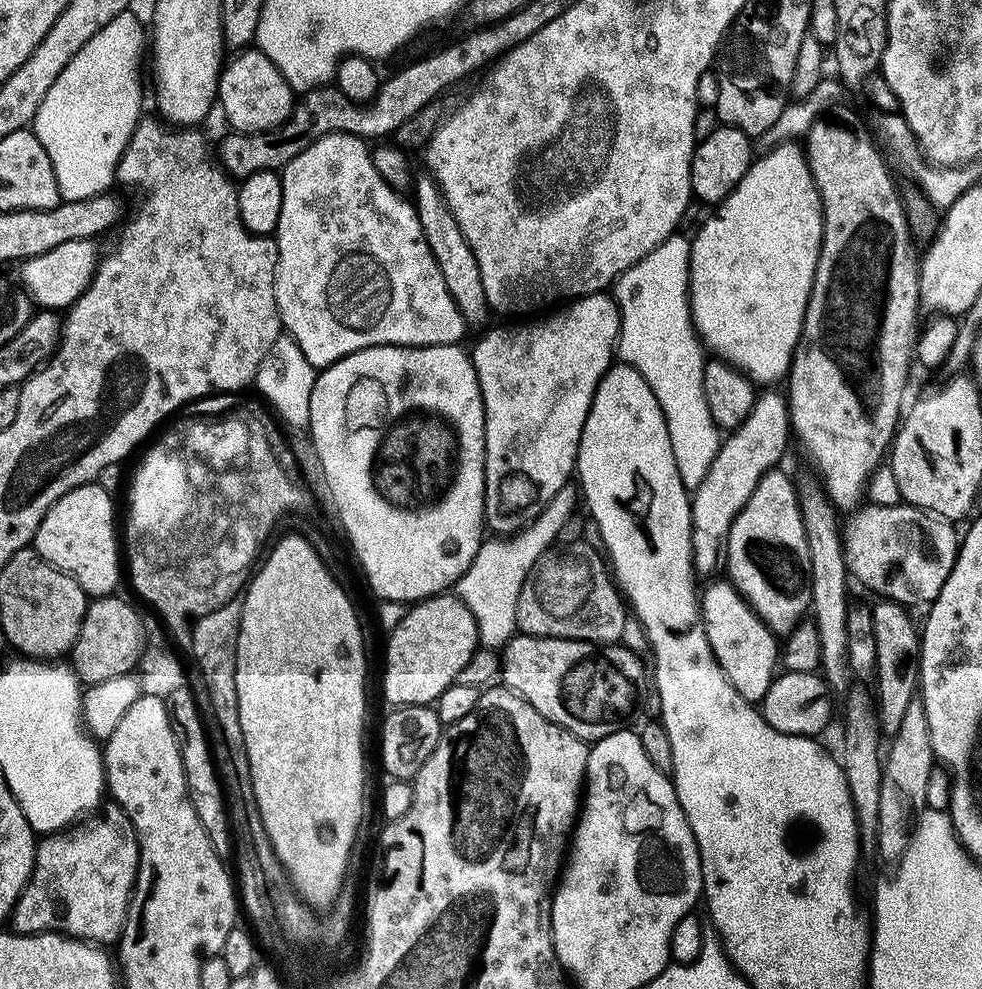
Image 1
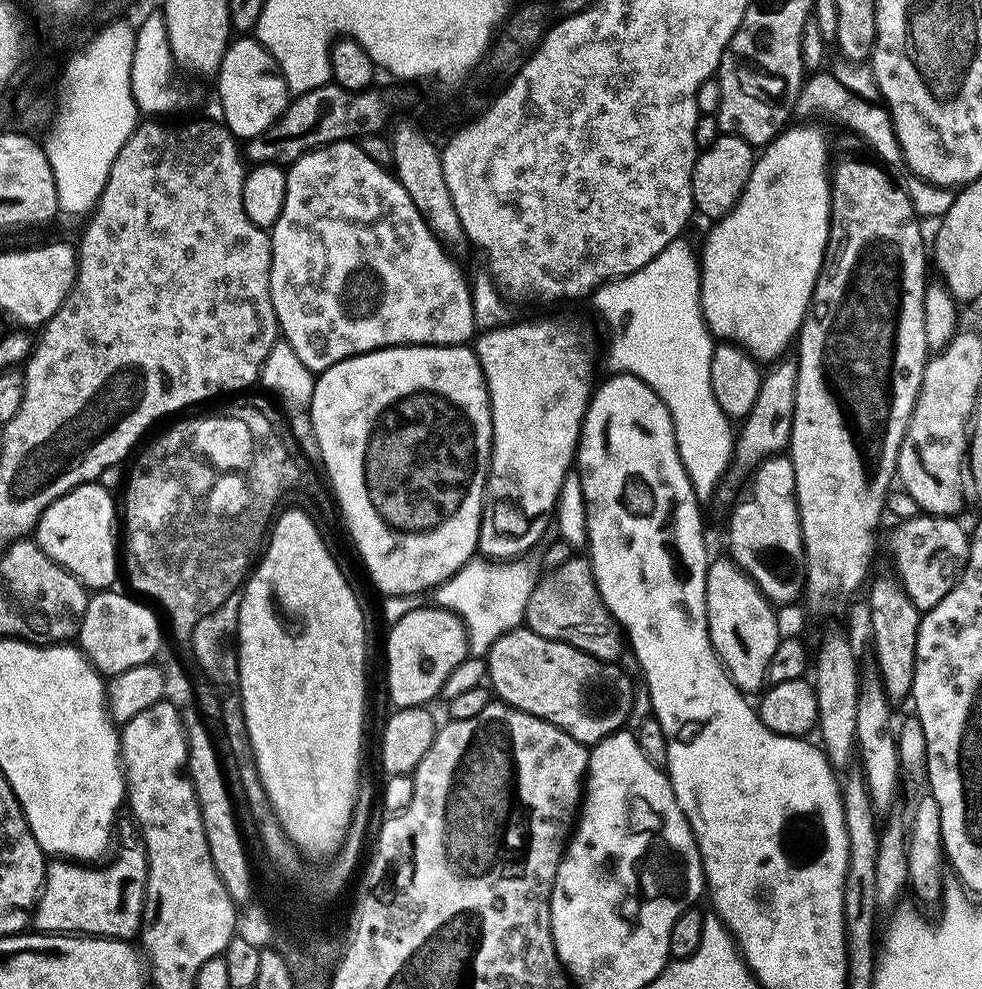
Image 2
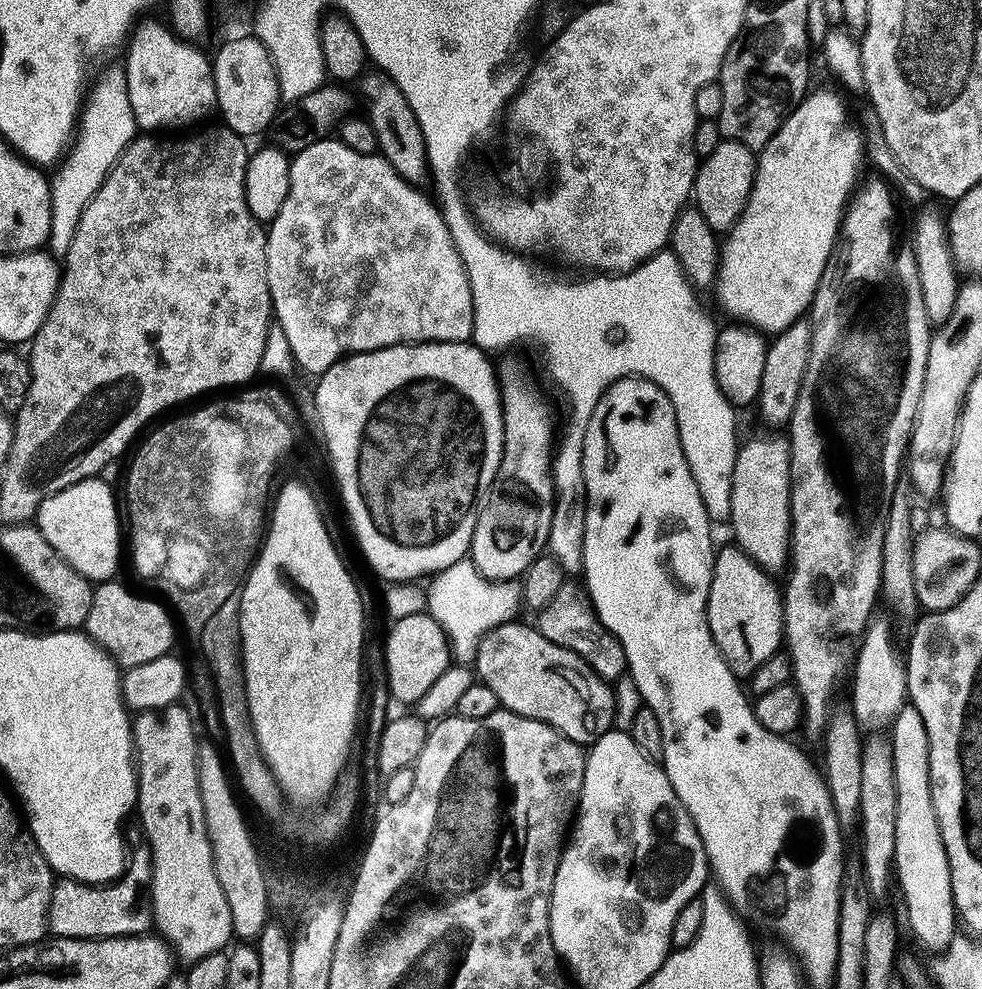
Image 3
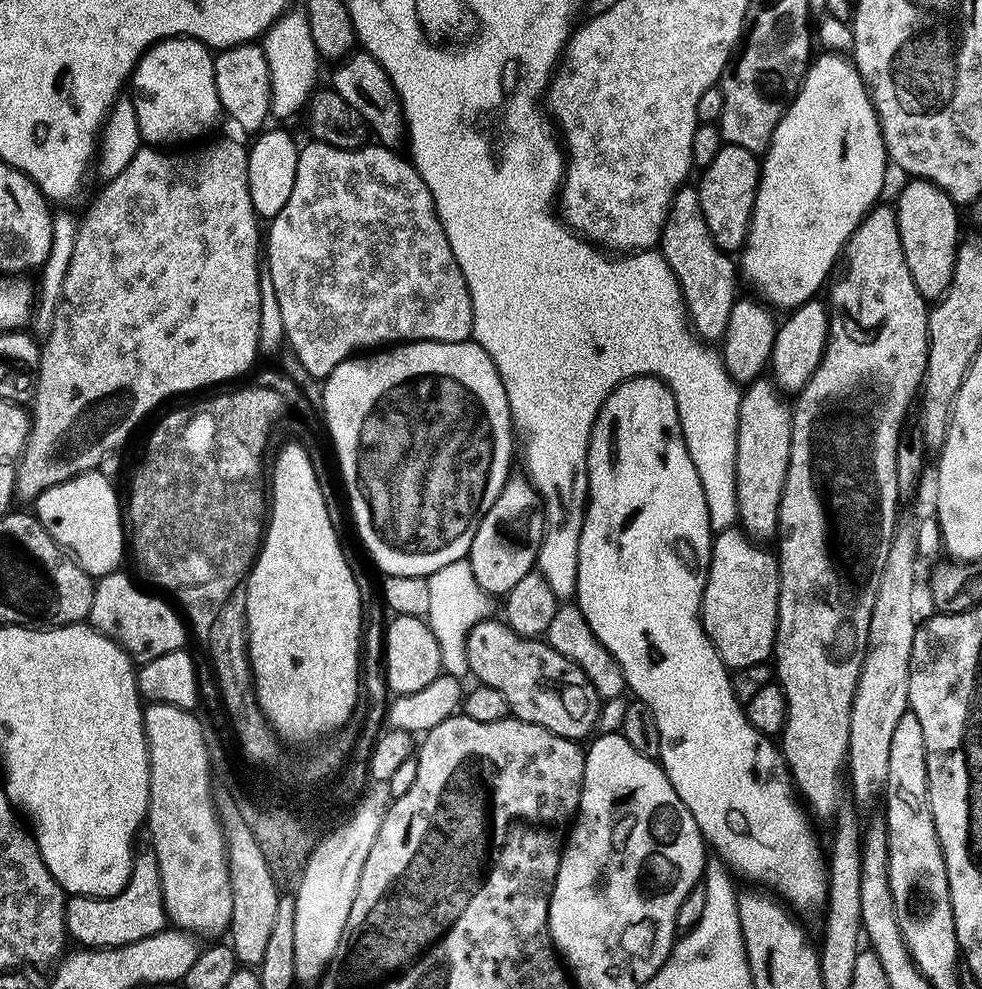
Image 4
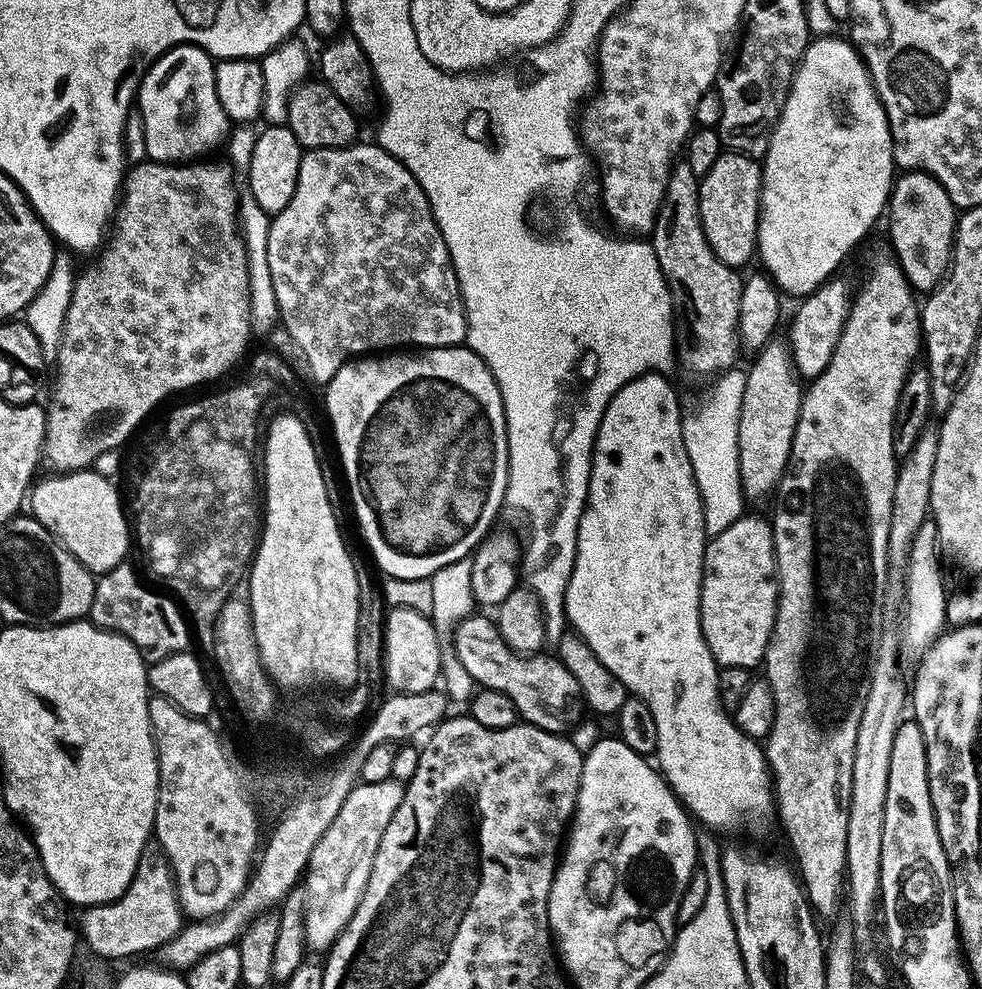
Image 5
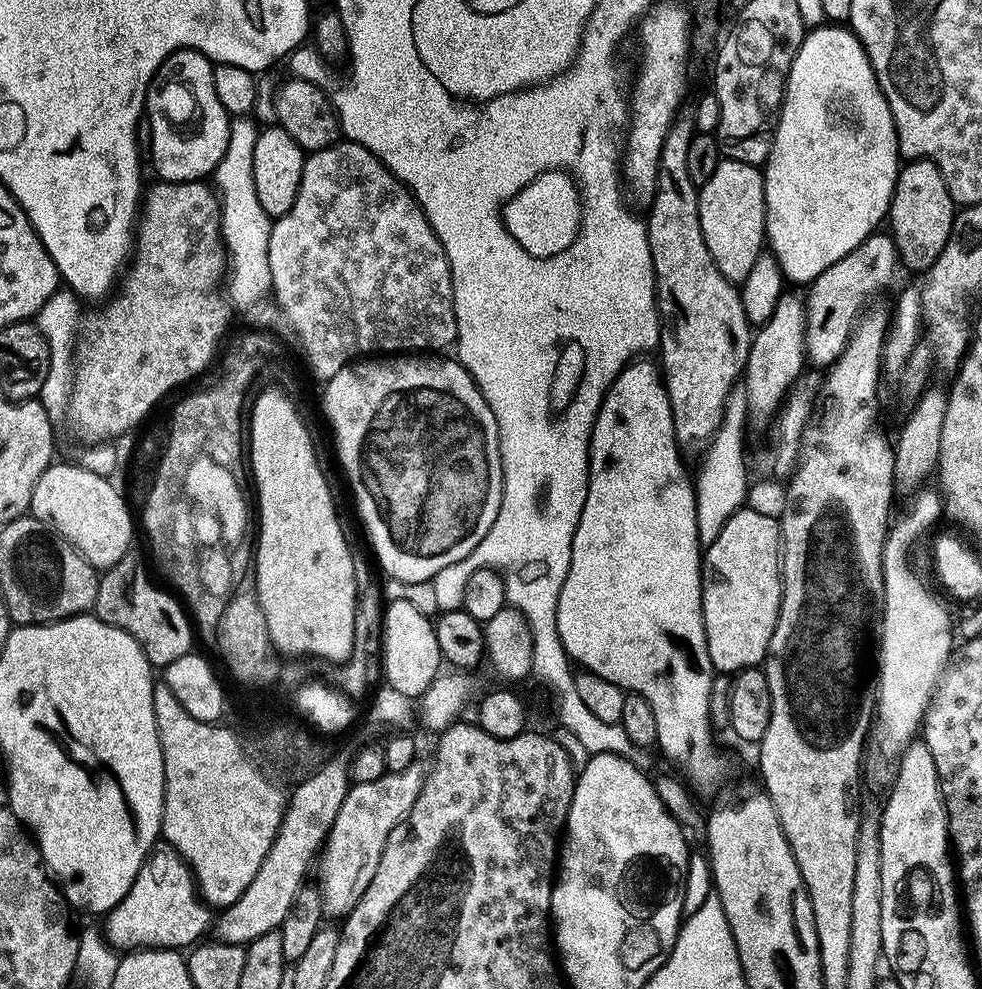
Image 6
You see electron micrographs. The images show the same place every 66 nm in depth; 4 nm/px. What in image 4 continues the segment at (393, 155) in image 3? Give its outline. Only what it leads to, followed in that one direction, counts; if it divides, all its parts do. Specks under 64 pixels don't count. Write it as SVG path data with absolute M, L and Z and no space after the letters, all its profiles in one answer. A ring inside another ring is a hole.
M363 50L353 51L335 65L337 67L332 72L330 87L337 92L358 114L362 114L364 123L368 125L371 135L376 136L381 145L393 150L399 149L406 140L406 125L404 122L404 111L400 96L396 92L396 87L390 82L386 70L379 62Z

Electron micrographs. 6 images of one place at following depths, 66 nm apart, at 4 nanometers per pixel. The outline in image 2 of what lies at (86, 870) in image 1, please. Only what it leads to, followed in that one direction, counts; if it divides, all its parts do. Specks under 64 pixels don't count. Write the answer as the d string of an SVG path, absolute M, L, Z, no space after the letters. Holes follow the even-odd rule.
M135 827L119 829L120 860L105 868L89 866L84 862L73 862L56 858L45 867L44 889L32 913L32 924L40 934L83 934L86 936L111 936L113 938L132 938L140 931L140 920L144 917L144 895L148 877L148 852L143 839Z

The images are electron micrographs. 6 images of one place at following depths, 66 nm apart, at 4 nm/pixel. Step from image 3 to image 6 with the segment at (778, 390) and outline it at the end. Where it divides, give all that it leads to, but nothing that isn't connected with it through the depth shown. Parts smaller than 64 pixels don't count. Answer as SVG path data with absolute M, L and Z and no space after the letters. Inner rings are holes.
M880 235L866 237L857 248L850 250L850 254L846 254L846 258L838 258L838 262L822 270L822 274L818 274L818 278L807 289L808 314L804 351L809 365L817 364L824 370L835 364L846 342L852 337L852 329L857 320L871 305L868 303L891 282L892 275L898 269L896 243L891 235Z

